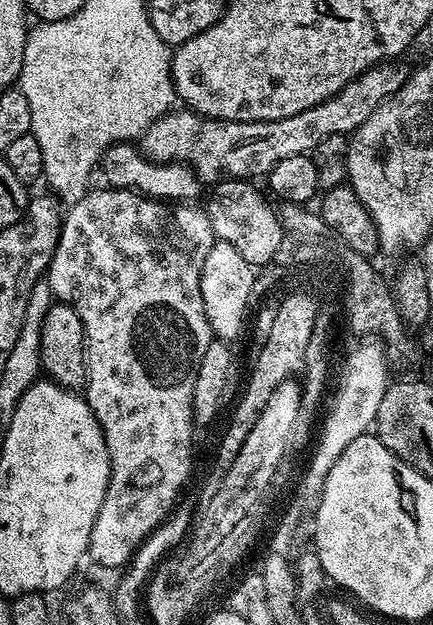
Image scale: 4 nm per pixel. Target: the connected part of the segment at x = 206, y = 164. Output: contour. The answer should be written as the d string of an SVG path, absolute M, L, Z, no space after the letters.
M390 59L373 65L331 99L278 121L212 121L188 107L177 107L151 123L139 138L139 148L151 161L188 165L196 172L197 180L209 187L230 179L264 178L275 163L291 155L312 154L312 149L320 147L327 135L356 133L409 77L410 66L397 64L401 63Z

